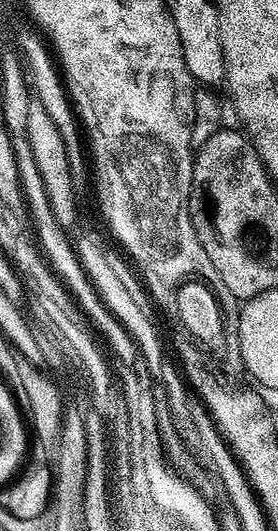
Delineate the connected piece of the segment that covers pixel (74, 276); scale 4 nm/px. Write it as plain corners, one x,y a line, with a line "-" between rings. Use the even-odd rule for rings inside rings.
23,151
23,165
18,165
19,180
22,182
29,219
32,219
33,227
36,231
34,231
34,234
37,239
38,237
40,239
38,239
39,247
45,256
48,266
64,283
68,292
71,295
73,293
79,303
78,308
85,313
93,315
97,319
99,327
109,335
109,339
111,339
113,345
117,345
117,347
132,347
135,345
132,337
129,336
121,321
116,318
107,304
103,302
91,279
88,277
86,270
84,270
82,262
77,258
76,250
70,238
66,237
66,230
53,217
52,207
48,201
48,195
45,193
44,181
41,179
40,170
37,169
36,161
33,157
29,157
29,154
27,151

